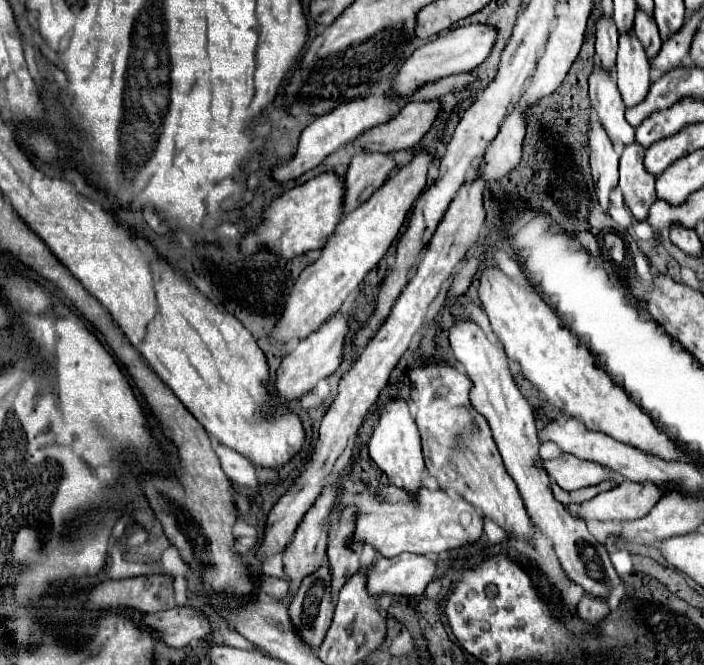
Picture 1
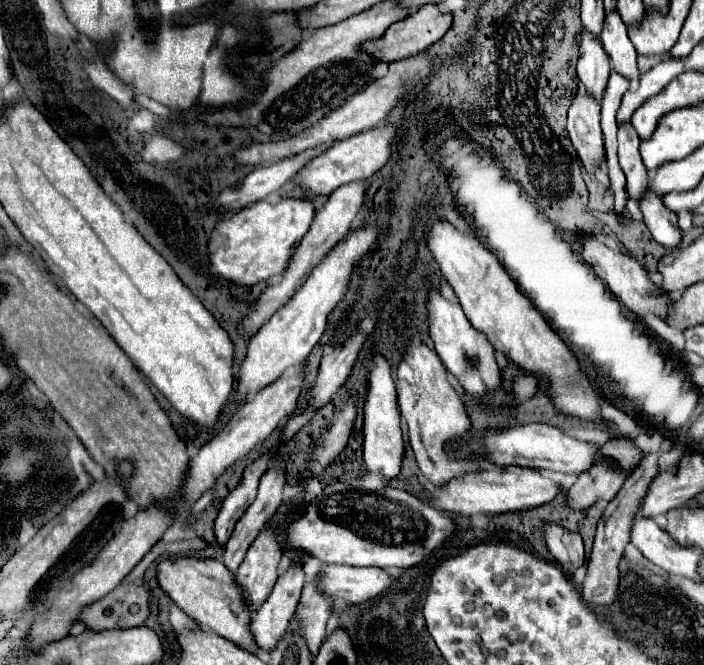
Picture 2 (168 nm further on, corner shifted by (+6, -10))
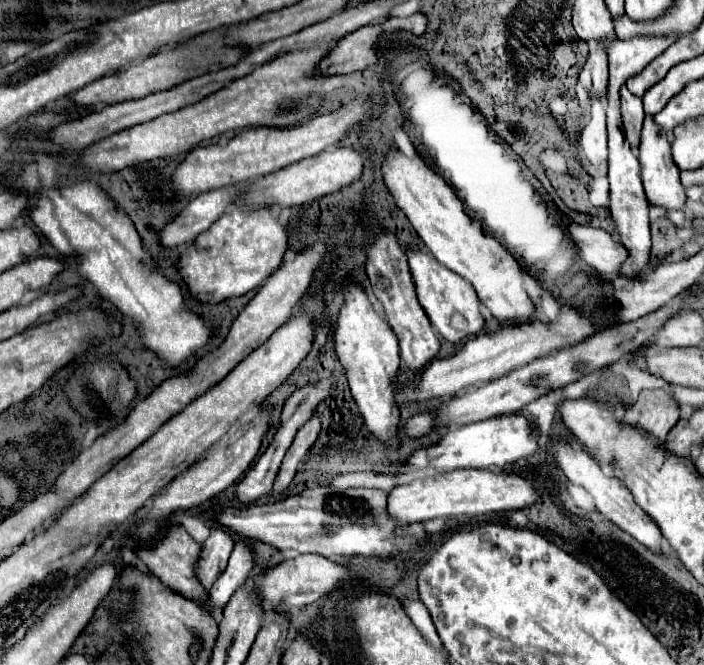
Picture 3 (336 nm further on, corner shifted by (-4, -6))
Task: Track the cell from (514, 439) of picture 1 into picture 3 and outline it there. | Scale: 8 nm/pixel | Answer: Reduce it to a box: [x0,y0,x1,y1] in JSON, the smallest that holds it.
[408,248,484,344]

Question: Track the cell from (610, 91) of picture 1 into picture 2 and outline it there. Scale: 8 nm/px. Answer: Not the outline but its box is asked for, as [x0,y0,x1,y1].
[578,30,610,102]

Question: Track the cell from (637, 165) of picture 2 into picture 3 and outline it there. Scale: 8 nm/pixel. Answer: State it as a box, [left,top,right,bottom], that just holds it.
[620,86,644,146]

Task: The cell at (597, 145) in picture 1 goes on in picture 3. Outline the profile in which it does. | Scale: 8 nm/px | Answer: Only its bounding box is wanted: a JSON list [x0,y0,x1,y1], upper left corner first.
[580,40,608,98]

